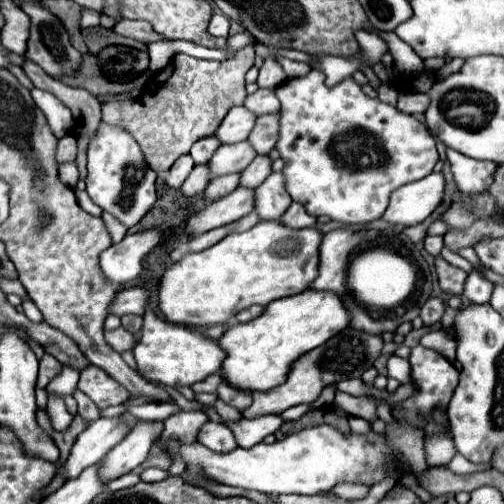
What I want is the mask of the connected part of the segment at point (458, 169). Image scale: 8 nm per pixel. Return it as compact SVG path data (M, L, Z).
M446 149L446 157L448 157L450 169L454 173L456 185L464 193L486 191L488 183L492 183L492 173L496 169L496 163L472 159L454 149Z

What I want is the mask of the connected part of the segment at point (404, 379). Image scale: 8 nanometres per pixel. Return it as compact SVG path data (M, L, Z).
M392 355L388 359L388 377L394 377L398 383L408 383L410 381L410 363L408 363L408 359Z

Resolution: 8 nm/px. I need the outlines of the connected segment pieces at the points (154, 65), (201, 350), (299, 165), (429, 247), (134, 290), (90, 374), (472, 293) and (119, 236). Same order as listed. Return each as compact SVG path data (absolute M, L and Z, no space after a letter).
M158 41L158 43L150 43L150 71L156 73L162 67L166 67L170 57L176 53L186 53L186 55L200 57L200 59L218 59L220 61L220 51L216 51L216 49L204 49L202 45L194 45L188 41Z
M150 309L144 313L142 337L134 345L134 359L138 365L138 373L150 383L162 383L166 387L184 387L194 385L208 375L220 369L224 359L224 351L216 341L206 339L202 333L194 333L184 325L172 325L160 317L156 317Z
M310 69L304 77L286 79L274 93L280 101L280 133L276 149L284 159L284 185L292 201L304 205L314 217L328 215L340 223L370 223L386 211L392 191L426 177L438 161L434 137L414 115L364 95L352 77L328 87L326 75L320 69Z
M430 235L430 237L426 237L424 239L424 249L430 253L430 255L438 255L440 253L440 249L444 247L444 243L442 243L442 237L436 237L436 235Z
M126 287L118 291L110 303L110 313L122 317L126 313L142 315L148 307L148 293L142 287Z
M94 365L86 367L80 373L78 389L82 393L86 393L98 405L98 409L104 409L110 405L120 405L130 397L128 391L118 387L118 383L112 377L108 377L102 369L98 369Z
M472 271L466 279L466 287L464 287L464 297L470 301L470 303L488 303L490 301L490 295L494 291L494 285L486 279L482 279L476 271Z
M102 213L102 221L106 223L106 229L108 229L108 233L112 235L112 239L114 239L116 243L124 239L124 235L126 235L128 229L126 229L118 219L114 219L110 213Z

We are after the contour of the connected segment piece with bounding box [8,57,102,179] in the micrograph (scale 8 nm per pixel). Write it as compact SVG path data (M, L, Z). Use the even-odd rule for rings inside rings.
M24 57L24 63L22 63L22 69L20 69L18 65L10 65L10 67L8 67L8 71L10 71L26 89L38 87L38 89L50 91L50 93L54 93L54 95L72 111L72 117L74 117L72 135L74 135L76 141L78 141L78 159L76 159L76 165L78 165L78 171L80 171L80 179L86 179L86 147L88 147L88 139L92 137L92 131L96 131L96 127L98 127L98 123L100 123L100 117L102 117L102 101L100 101L96 95L92 95L90 91L86 91L86 89L68 87L68 85L64 85L64 83L58 79L50 77L48 73L44 73L36 63L32 63L32 61L26 59L26 57ZM24 73L26 73L32 81L30 81ZM32 83L34 83L34 85L32 85Z

